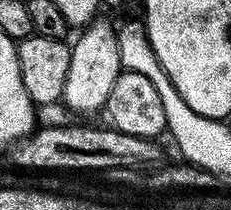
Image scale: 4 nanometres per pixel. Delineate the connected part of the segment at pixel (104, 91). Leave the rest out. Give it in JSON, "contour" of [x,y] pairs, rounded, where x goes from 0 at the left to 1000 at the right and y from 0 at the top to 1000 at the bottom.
{"contour":[[[416,81],[338,148],[342,186],[307,219],[299,267],[299,362],[281,381],[281,438],[264,471],[294,529],[342,543],[394,543],[442,529],[455,476],[472,476],[472,438],[489,419],[489,381],[506,381],[519,343],[515,252],[506,248],[506,143],[489,119]]]}

